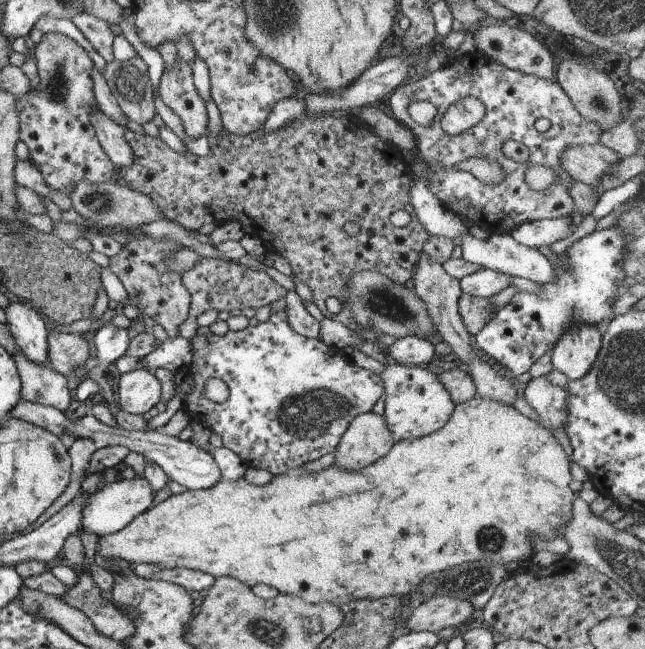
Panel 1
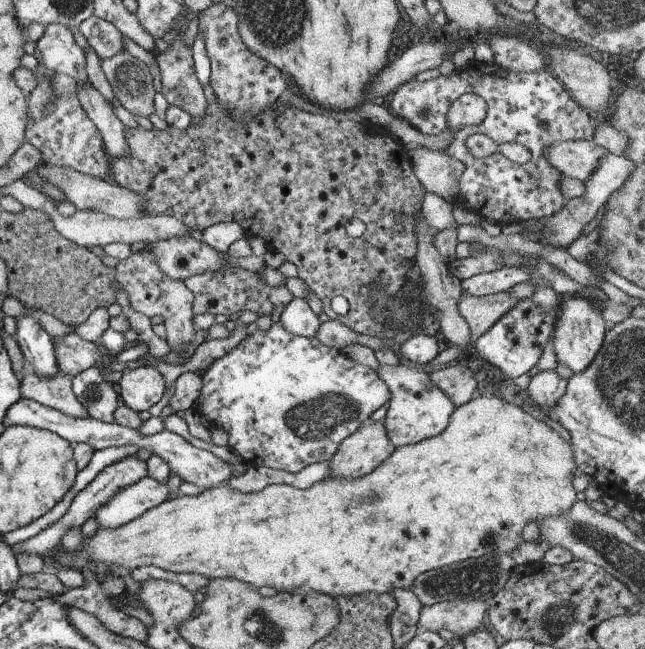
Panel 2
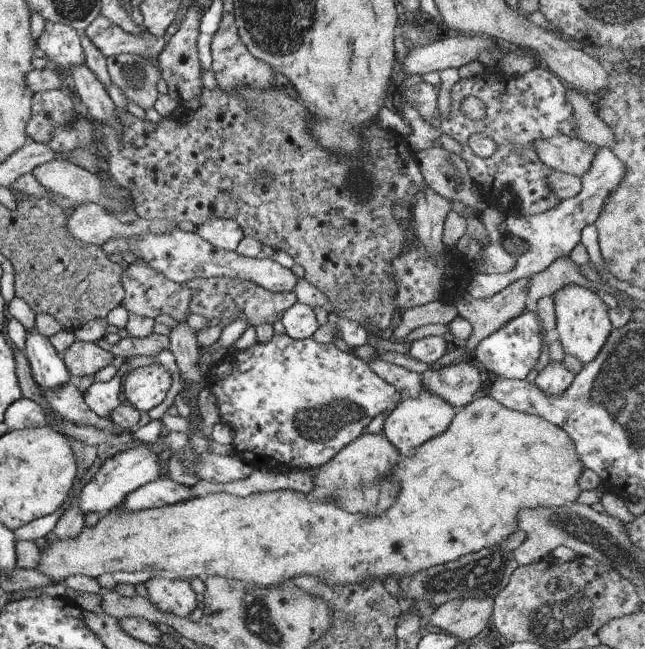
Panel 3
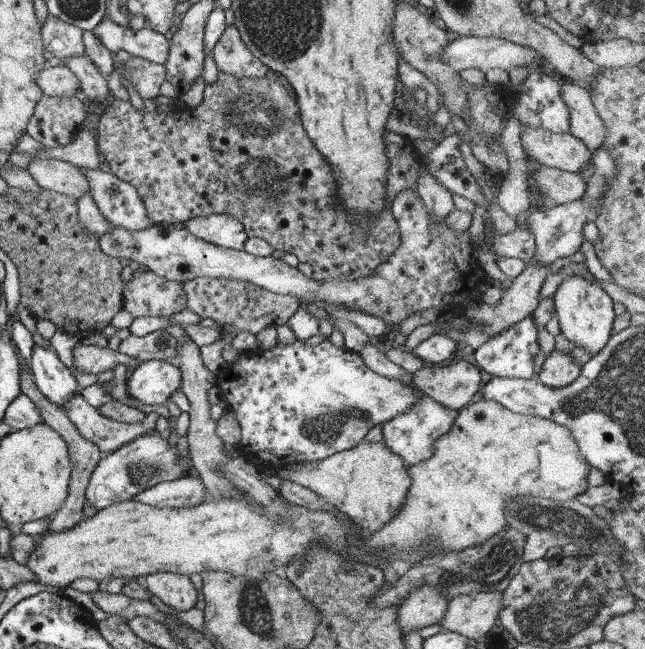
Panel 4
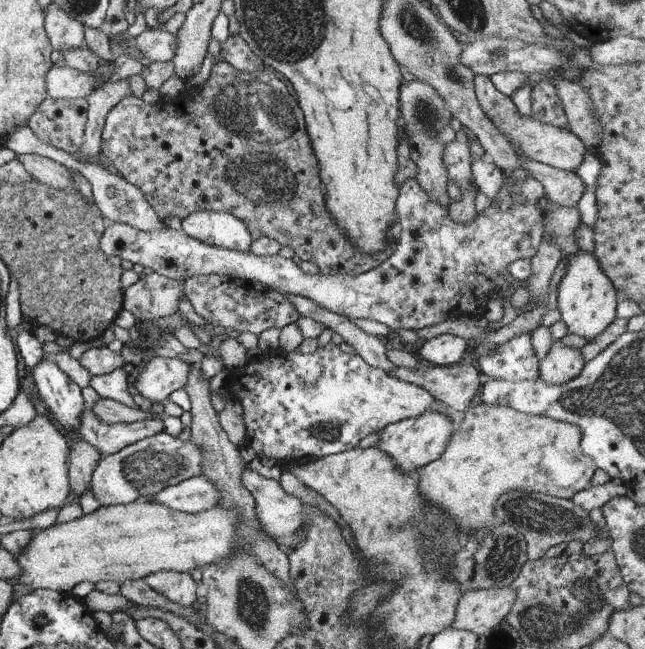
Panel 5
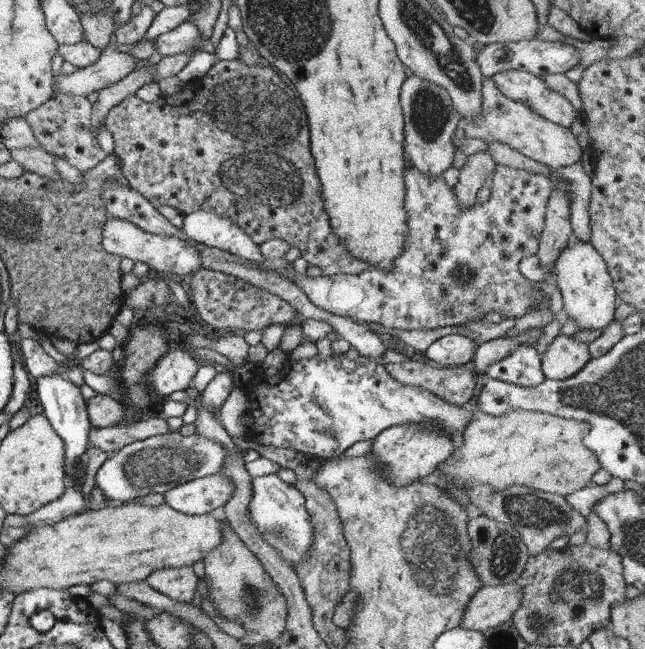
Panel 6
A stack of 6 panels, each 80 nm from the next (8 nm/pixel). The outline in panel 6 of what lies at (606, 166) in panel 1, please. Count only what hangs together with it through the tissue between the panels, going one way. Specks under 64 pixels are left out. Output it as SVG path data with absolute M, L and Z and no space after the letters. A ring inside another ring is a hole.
M483 78L480 95L480 113L471 116L464 126L466 138L481 138L485 143L507 145L551 169L571 166L581 160L581 148L569 129L536 115L525 104L507 98L490 78Z

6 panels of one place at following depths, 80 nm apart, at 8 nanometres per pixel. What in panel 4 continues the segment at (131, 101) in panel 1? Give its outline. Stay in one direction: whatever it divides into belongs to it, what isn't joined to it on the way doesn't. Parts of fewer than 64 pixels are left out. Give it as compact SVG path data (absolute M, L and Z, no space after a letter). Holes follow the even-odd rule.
M138 57L119 62L113 58L112 68L117 63L121 66L118 71L119 80L127 80L133 86L141 100L154 100L158 96L159 86L165 79L165 68L163 65L151 63Z

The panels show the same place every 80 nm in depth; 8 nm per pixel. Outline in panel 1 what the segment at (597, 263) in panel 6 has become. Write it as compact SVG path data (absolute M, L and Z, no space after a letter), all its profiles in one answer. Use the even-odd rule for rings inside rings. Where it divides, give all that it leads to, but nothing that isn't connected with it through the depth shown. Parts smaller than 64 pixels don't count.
M581 324L573 330L567 330L561 334L561 338L555 342L551 350L551 368L564 374L567 381L579 380L581 376L585 376L589 372L589 368L595 362L597 352L601 347L601 334L595 326L587 326L587 324Z

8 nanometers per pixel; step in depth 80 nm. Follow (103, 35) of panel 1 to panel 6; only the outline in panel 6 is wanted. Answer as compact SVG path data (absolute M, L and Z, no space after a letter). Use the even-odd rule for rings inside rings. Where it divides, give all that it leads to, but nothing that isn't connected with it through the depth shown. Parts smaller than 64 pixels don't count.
M189 20L180 22L173 30L159 35L151 42L153 42L155 50L159 50L163 57L183 51L192 52L194 47L208 53L213 53L215 50L209 39L202 41L198 28Z

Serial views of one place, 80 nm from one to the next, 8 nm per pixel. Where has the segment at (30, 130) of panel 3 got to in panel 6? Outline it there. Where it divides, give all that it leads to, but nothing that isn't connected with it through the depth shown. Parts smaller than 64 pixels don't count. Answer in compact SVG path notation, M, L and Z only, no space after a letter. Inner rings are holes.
M59 93L49 97L43 104L30 110L24 116L39 147L50 155L63 158L69 166L80 173L92 169L105 158L105 152L98 148L91 126L92 104L86 97Z

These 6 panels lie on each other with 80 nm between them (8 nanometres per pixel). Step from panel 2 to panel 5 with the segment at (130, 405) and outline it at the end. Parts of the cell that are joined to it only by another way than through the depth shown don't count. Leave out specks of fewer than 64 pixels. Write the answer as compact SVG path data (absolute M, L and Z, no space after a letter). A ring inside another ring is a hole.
M151 358L142 371L135 376L133 381L133 388L137 390L137 394L149 400L151 403L161 403L167 399L172 392L185 386L187 381L187 372L189 366L179 358Z

